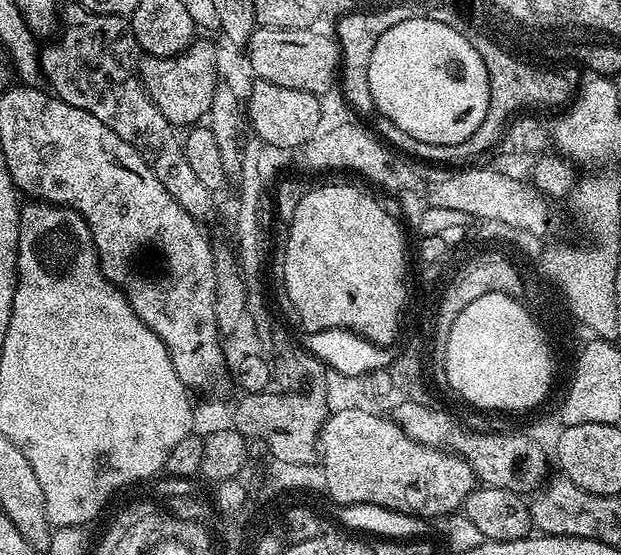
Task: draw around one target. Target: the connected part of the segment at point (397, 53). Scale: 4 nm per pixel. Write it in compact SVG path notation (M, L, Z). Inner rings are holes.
M439 18L402 21L400 25L394 25L392 29L387 29L386 32L382 33L378 37L377 44L374 46L373 57L370 60L369 81L373 108L377 112L380 110L379 114L383 118L394 121L394 125L398 129L410 133L410 137L414 137L419 143L429 143L433 149L442 145L458 145L462 141L466 141L466 137L470 137L476 132L478 125L482 125L482 117L486 117L487 103L490 101L490 81L483 57L466 36L455 31L451 22L441 21Z

